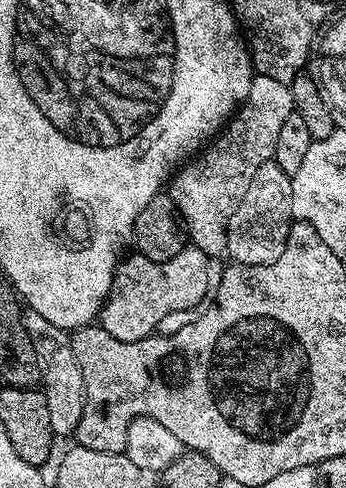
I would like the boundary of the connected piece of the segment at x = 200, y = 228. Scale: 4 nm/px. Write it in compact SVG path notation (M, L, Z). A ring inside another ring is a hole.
M255 74L254 80L250 82L248 97L242 106L234 112L229 123L222 128L220 134L203 150L195 154L185 165L177 168L176 174L169 180L168 194L178 210L178 218L184 224L184 230L189 242L193 246L211 257L226 255L226 242L228 241L228 225L240 197L244 197L244 192L248 190L248 184L252 181L252 176L256 174L256 169L260 165L271 162L276 149L276 137L280 134L280 128L284 126L284 121L294 114L294 102L290 92L289 83L281 83L272 77L264 77Z

